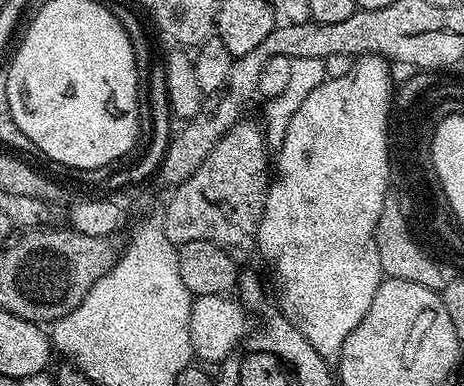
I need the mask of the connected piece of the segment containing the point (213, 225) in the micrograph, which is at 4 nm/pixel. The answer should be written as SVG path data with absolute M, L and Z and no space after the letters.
M242 119L219 138L203 166L187 182L172 189L173 197L164 205L167 238L178 246L187 242L215 242L215 246L227 249L233 260L244 262L257 247L257 227L270 183L271 149L265 143L262 125Z

